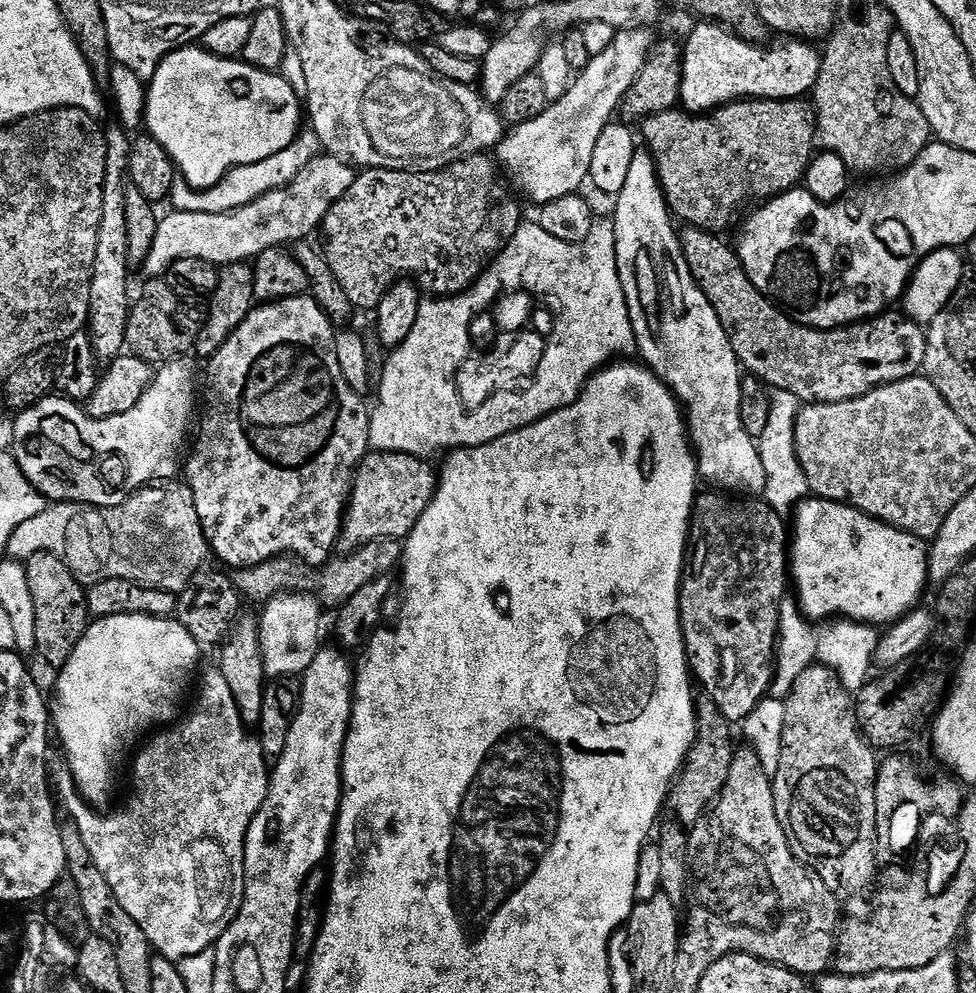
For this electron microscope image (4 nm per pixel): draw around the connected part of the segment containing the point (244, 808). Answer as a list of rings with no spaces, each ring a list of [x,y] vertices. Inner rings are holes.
[[[219,667],[206,668],[203,669],[203,672],[205,671],[204,677],[202,677],[202,672],[198,680],[200,693],[196,696],[196,705],[193,706],[192,713],[188,717],[185,715],[183,718],[177,719],[171,726],[157,731],[153,735],[157,736],[137,754],[136,761],[132,764],[132,793],[129,794],[128,801],[125,802],[124,809],[121,812],[108,812],[103,816],[100,813],[103,811],[97,810],[93,805],[89,804],[76,788],[76,783],[67,763],[53,763],[50,768],[50,784],[54,789],[55,799],[63,811],[64,808],[68,811],[69,818],[76,820],[74,830],[86,846],[86,850],[92,859],[92,864],[100,871],[102,878],[106,878],[110,890],[114,890],[114,898],[118,898],[122,910],[126,910],[126,914],[130,914],[130,918],[134,918],[134,922],[138,922],[142,934],[146,934],[148,943],[152,946],[153,953],[164,956],[173,962],[189,958],[190,955],[199,954],[202,950],[213,947],[216,941],[220,939],[220,935],[228,929],[230,917],[233,915],[234,910],[239,909],[240,901],[244,898],[244,847],[246,846],[246,834],[250,830],[250,822],[254,822],[254,818],[266,798],[270,779],[269,761],[264,759],[264,751],[259,739],[253,733],[252,736],[248,733],[251,731],[246,727],[244,719],[240,716],[238,704],[234,702],[234,694],[231,693],[230,686],[226,683],[226,678],[222,678]]]

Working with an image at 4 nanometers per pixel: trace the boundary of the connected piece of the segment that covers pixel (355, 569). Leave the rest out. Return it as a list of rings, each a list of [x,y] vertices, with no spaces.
[[[392,538],[380,539],[346,555],[329,559],[328,563],[317,571],[293,557],[280,556],[254,567],[235,569],[230,579],[241,597],[258,603],[258,606],[268,603],[283,591],[305,591],[309,594],[314,593],[325,609],[336,610],[374,578],[389,575],[393,571],[392,568],[395,565],[397,567],[402,559],[401,541]]]

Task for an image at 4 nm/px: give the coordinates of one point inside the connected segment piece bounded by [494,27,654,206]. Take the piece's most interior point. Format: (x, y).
(548, 158)

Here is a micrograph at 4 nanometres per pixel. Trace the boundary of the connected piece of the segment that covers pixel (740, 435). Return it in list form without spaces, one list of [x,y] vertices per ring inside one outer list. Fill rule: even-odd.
[[[637,150],[634,154],[634,162],[630,162],[630,171],[626,174],[626,186],[622,186],[614,204],[616,220],[611,221],[611,226],[616,241],[616,265],[628,303],[630,322],[636,335],[636,352],[639,359],[680,402],[686,417],[686,431],[692,451],[696,453],[699,479],[703,483],[705,480],[708,486],[724,494],[743,494],[748,498],[763,497],[766,470],[762,466],[757,441],[750,434],[746,434],[746,426],[742,426],[740,417],[740,359],[734,354],[734,346],[730,346],[726,330],[722,330],[722,322],[718,322],[718,314],[714,314],[714,306],[710,306],[710,298],[702,294],[698,282],[690,274],[690,266],[686,266],[678,228],[675,228],[677,225],[660,185],[656,163],[646,150]]]

